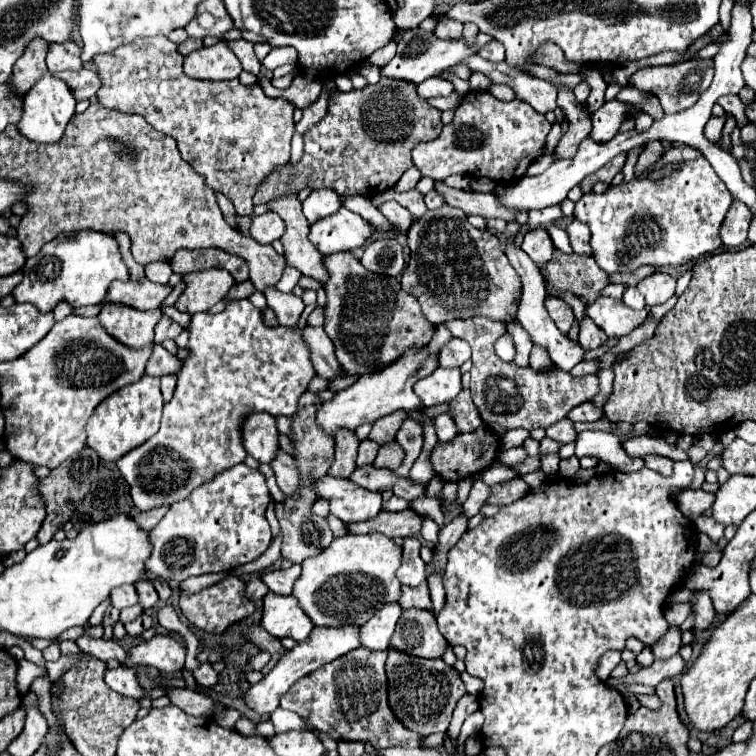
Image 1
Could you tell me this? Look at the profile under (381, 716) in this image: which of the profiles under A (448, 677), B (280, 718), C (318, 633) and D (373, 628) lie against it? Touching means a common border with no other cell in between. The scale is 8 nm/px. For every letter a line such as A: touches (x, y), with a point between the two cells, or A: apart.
A: touches (390, 704)
B: touches (295, 714)
C: touches (314, 670)
D: touches (374, 649)

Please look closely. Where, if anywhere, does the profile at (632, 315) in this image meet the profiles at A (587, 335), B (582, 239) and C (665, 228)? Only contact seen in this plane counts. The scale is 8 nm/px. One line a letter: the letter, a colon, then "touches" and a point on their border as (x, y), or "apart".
A: touches (597, 325)
B: apart
C: apart

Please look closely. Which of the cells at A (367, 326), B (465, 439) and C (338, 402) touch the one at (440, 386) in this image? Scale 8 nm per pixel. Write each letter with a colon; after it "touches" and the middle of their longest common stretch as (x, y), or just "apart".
A: apart
B: apart
C: touches (420, 380)

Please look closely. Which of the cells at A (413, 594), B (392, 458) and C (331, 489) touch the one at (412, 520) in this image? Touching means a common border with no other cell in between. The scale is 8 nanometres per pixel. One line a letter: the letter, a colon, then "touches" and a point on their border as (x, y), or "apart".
A: apart
B: apart
C: touches (365, 520)

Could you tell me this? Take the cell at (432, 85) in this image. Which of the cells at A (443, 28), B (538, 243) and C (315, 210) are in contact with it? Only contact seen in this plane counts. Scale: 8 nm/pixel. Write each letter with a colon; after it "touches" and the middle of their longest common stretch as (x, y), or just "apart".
A: apart
B: apart
C: apart

